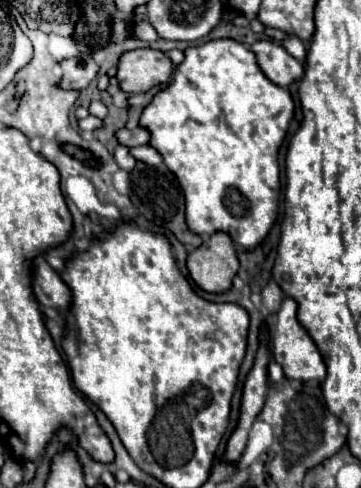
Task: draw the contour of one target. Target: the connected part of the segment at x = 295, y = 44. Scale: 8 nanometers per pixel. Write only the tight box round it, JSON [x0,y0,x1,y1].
[281,33,305,61]

